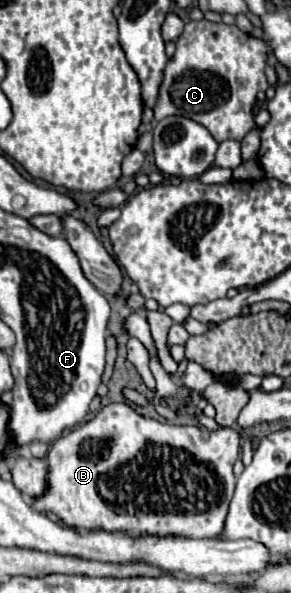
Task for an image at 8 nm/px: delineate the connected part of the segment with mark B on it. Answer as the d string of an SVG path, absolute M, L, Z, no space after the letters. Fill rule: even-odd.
M112 403L100 409L100 413L86 421L84 425L74 427L70 433L64 433L50 449L46 461L48 461L48 491L36 499L32 503L32 507L36 511L54 511L68 527L76 527L76 529L104 529L104 531L124 531L128 535L184 535L184 537L220 537L222 529L224 529L224 521L226 521L226 513L228 513L228 505L234 493L234 485L236 485L236 477L232 473L234 461L238 459L238 451L240 451L240 435L236 429L228 429L228 427L220 427L218 431L212 431L208 435L202 435L200 427L186 427L186 425L168 425L168 423L160 423L156 419L146 419L142 415L138 415L128 403Z

